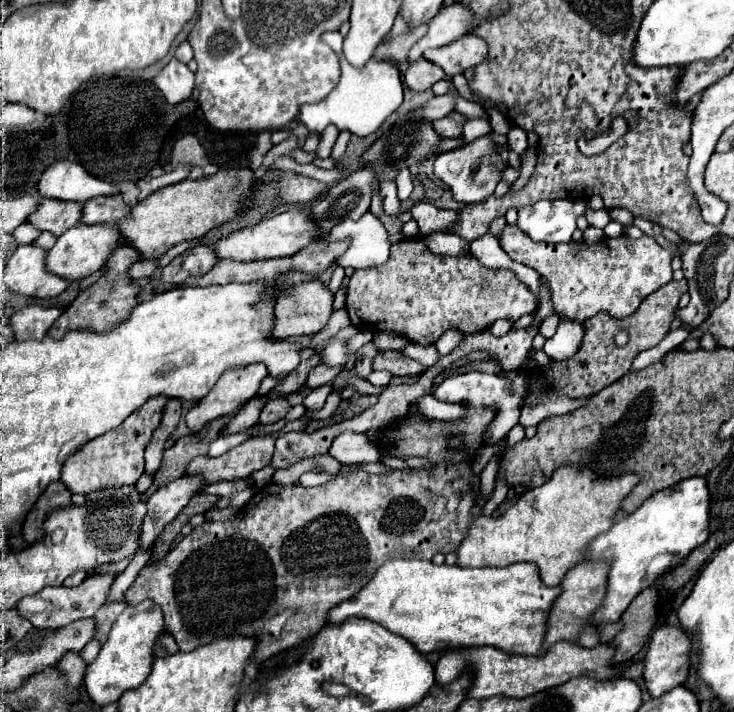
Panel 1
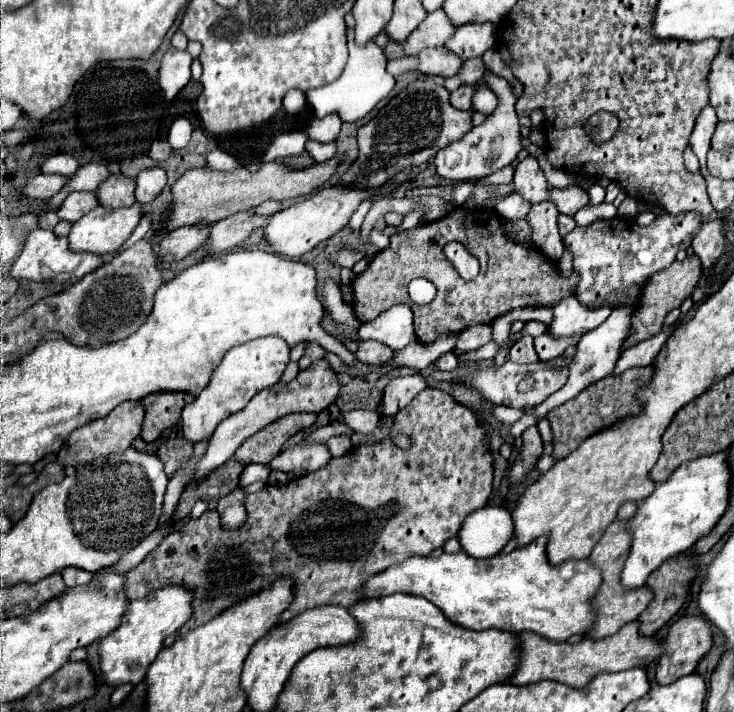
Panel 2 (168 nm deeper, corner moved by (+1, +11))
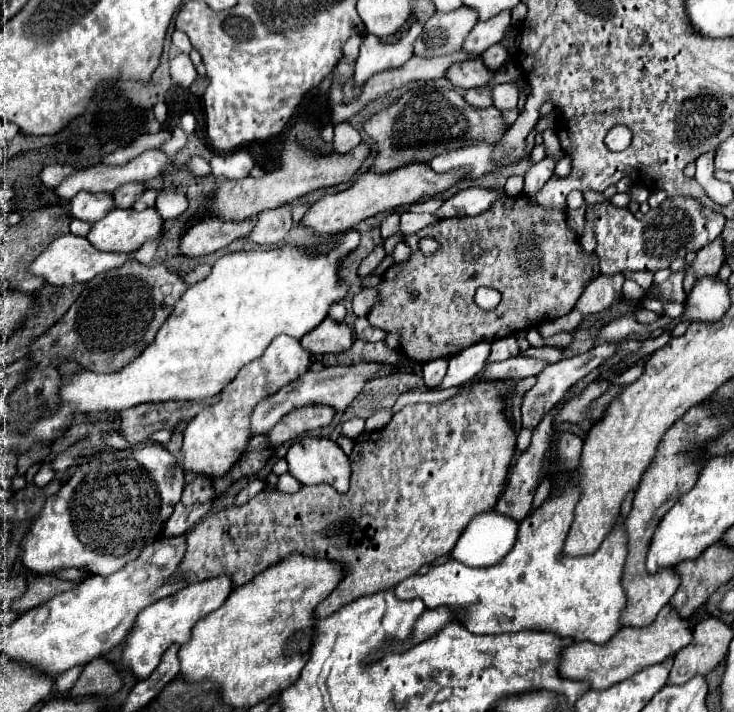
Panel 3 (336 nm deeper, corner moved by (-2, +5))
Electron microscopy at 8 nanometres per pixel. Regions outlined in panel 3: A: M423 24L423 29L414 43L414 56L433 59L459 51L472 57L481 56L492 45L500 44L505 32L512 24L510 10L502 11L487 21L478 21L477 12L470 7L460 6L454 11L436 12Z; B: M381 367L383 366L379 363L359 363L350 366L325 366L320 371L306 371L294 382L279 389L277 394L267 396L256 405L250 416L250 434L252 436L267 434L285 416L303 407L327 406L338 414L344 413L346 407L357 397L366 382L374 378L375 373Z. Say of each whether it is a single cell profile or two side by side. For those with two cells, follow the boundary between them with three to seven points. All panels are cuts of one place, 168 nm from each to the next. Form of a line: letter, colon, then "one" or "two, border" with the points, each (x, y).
A: two, border (478, 21), (463, 39), (460, 50)
B: one

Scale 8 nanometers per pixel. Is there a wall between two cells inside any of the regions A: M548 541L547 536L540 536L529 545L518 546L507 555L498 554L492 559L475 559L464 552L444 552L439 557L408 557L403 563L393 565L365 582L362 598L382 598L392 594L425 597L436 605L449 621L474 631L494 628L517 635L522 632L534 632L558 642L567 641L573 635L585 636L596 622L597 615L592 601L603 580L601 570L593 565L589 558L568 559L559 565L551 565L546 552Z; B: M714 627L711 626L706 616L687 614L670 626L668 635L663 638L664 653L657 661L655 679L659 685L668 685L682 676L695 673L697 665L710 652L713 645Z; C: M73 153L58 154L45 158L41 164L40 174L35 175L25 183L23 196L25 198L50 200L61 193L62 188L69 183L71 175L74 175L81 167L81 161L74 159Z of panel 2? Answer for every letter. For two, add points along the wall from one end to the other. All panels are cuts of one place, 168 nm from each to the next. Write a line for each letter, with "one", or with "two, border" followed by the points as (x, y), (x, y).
A: one
B: one
C: two, border (40, 173), (56, 173), (70, 177)

